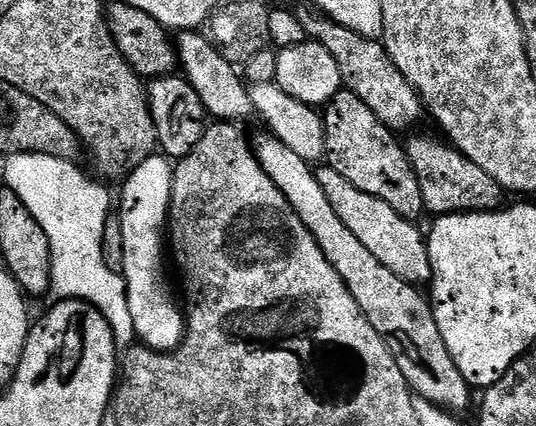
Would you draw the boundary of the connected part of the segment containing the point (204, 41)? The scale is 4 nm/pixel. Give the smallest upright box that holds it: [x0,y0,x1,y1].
[174,30,256,121]

